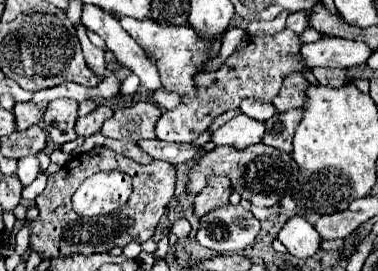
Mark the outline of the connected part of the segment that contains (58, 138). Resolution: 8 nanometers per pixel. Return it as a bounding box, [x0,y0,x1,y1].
[43,99,79,145]

